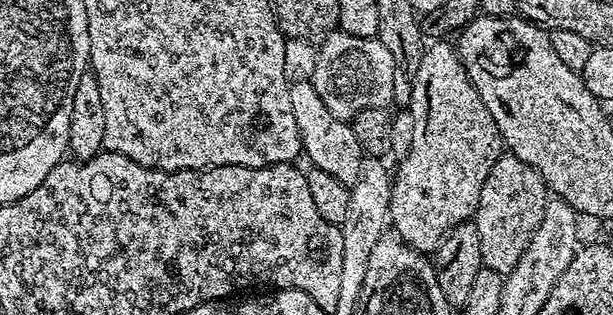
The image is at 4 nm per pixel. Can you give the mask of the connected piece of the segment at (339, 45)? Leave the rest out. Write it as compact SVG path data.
M332 31L318 42L317 48L317 67L313 67L309 80L337 119L352 122L361 111L387 109L394 102L393 55L389 55L389 47L385 47L378 37L358 37Z

